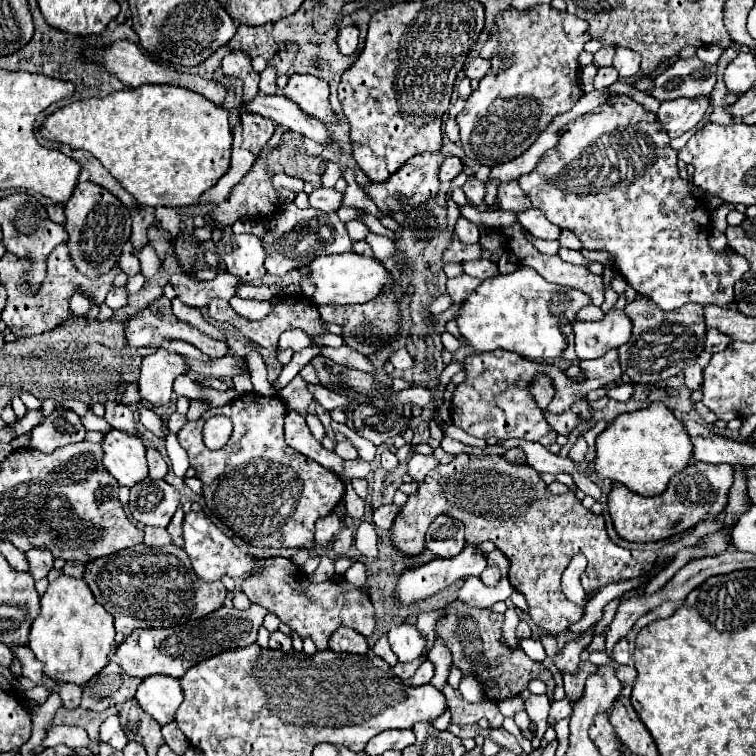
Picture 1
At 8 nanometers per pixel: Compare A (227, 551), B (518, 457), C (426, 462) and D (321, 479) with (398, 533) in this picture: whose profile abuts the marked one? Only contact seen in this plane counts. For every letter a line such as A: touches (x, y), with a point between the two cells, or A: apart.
A: apart
B: touches (513, 463)
C: touches (429, 472)
D: apart

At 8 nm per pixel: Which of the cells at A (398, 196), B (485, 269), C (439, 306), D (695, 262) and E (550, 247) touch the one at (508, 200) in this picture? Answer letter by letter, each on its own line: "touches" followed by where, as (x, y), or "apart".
A: apart
B: apart
C: apart
D: touches (524, 193)
E: apart

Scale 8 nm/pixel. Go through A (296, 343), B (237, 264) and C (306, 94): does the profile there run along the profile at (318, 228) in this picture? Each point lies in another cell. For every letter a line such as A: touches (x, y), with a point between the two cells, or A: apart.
A: apart
B: touches (265, 256)
C: apart

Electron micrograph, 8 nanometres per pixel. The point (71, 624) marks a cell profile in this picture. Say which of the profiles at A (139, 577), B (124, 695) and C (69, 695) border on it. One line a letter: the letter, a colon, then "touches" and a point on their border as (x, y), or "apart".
A: touches (100, 604)
B: touches (96, 674)
C: touches (70, 683)

